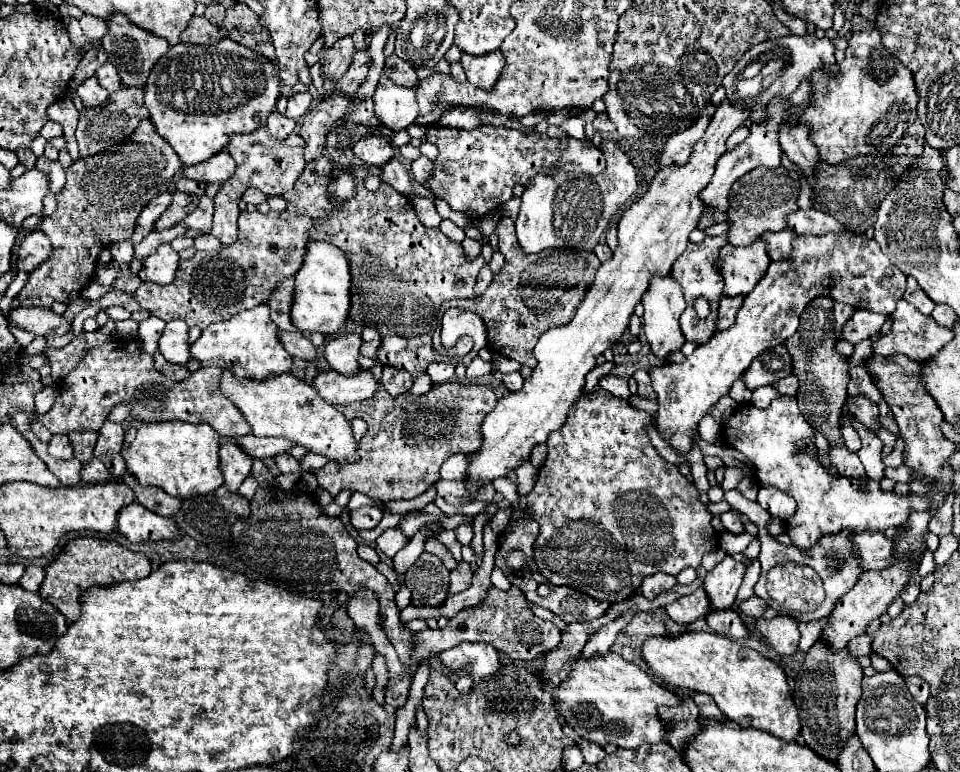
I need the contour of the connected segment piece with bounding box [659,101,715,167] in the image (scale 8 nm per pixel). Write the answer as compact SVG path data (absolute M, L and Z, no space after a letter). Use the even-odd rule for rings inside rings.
M707 101L703 113L697 119L693 119L693 123L689 127L685 127L679 133L675 133L665 143L665 149L661 153L659 165L665 167L665 165L671 165L671 163L685 163L689 159L689 155L691 155L693 145L701 139L701 135L709 127L709 121L711 121L711 115L713 113L715 113L715 103L713 101Z

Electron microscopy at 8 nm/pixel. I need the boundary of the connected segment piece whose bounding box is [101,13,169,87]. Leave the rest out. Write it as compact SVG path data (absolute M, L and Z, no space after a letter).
M113 13L105 23L107 23L109 31L101 39L101 45L107 51L109 61L119 69L119 75L123 79L123 87L143 87L149 73L151 73L151 67L157 63L159 57L163 57L169 51L167 39L157 37L151 31L131 23L123 13Z

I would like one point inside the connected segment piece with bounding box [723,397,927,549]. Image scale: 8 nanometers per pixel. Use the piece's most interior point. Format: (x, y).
(776, 440)

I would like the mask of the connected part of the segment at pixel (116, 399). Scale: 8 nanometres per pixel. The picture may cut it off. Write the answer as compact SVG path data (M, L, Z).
M111 339L111 341L107 341L107 343L103 343L103 345L99 345L99 347L93 347L93 349L89 349L87 351L87 355L83 357L83 361L67 375L67 377L63 377L63 381L61 381L61 391L59 391L59 397L55 399L55 403L53 403L53 407L45 413L45 415L39 415L39 421L51 431L51 433L79 433L79 431L99 431L99 427L103 427L103 423L105 423L105 419L107 419L107 415L117 407L117 405L121 405L121 403L129 403L129 407L131 407L131 417L133 419L137 419L137 421L141 421L141 423L161 423L161 421L175 421L175 419L179 419L179 421L189 421L189 423L209 423L221 437L227 437L227 439L237 439L237 437L241 437L241 435L247 435L247 433L251 433L251 429L247 427L247 421L241 417L241 413L239 413L239 409L227 399L227 397L223 397L221 395L221 391L219 391L219 377L221 377L221 367L201 367L201 369L197 369L197 371L193 371L187 379L183 379L183 381L171 381L171 379L167 379L161 371L157 371L155 367L153 367L153 357L143 349L143 343L139 341L139 339Z

